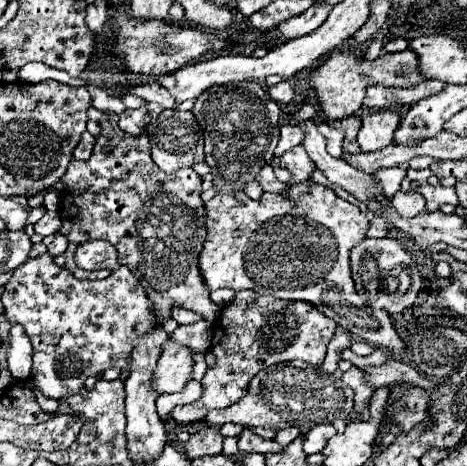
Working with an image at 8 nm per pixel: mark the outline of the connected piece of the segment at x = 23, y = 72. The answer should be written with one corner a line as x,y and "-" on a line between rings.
30,62
21,67
18,72
18,77
20,81
28,83
38,83
47,79
54,79
75,87
87,86
88,90
93,91
92,85
85,84
79,78
72,78
65,71
48,67
39,62

